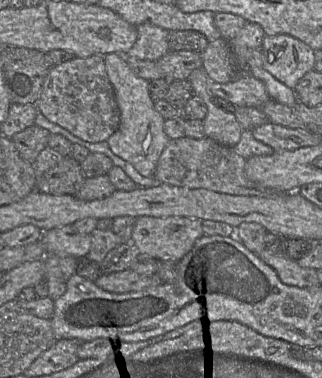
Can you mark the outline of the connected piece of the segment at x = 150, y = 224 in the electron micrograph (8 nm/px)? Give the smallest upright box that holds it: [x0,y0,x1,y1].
[131,216,203,260]

